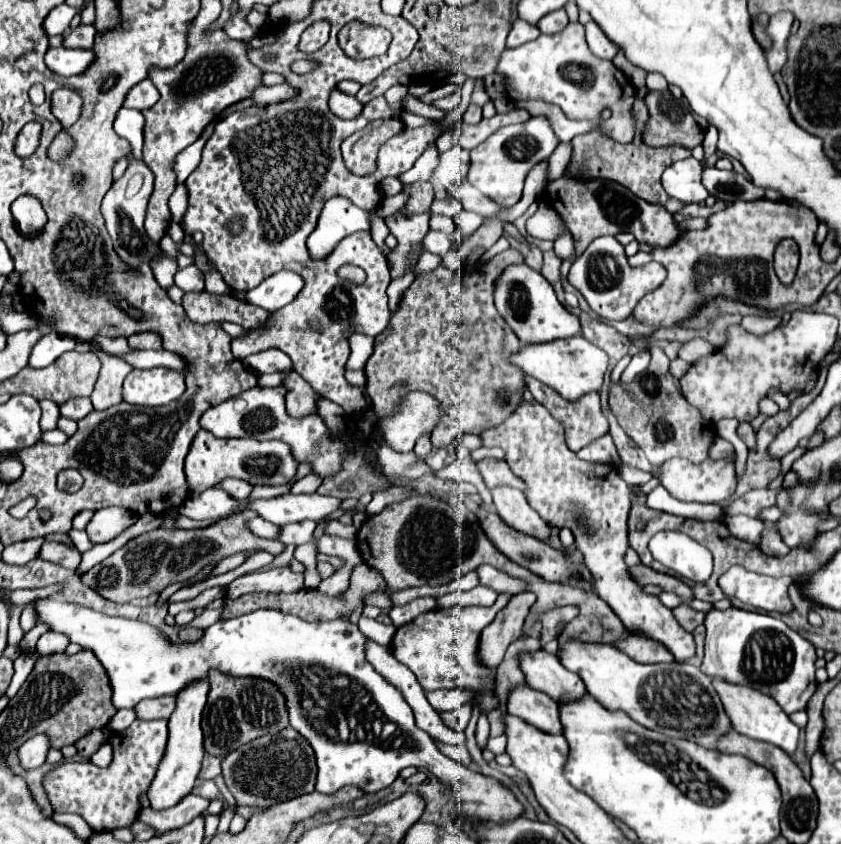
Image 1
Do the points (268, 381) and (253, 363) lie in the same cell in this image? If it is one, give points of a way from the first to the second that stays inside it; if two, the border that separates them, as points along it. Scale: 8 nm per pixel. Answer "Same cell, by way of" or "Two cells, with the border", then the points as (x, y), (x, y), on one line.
Two cells, with the border (258, 376), (263, 376), (275, 371), (292, 370)

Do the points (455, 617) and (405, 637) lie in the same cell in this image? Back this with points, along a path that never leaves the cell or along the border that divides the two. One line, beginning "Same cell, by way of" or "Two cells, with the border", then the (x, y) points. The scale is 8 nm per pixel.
Same cell, by way of (435, 641)

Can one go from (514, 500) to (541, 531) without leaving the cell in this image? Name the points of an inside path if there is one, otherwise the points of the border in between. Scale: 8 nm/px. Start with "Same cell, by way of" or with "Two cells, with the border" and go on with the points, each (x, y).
Same cell, by way of (529, 513)

